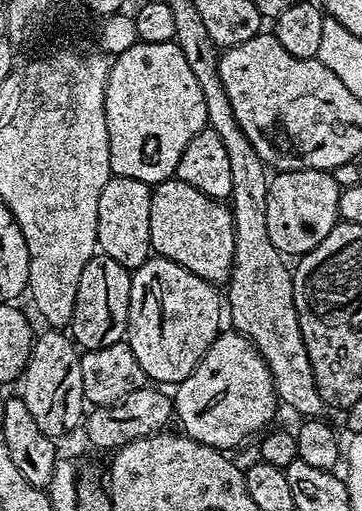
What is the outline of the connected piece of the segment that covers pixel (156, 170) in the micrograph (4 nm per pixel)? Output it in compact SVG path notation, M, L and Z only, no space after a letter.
M138 41L125 52L115 55L107 77L105 116L110 172L119 177L131 177L135 181L143 181L150 185L159 184L165 179L176 176L179 157L183 157L183 149L191 145L191 137L195 137L195 133L199 133L209 121L203 89L199 89L199 81L195 79L195 73L191 73L191 65L187 65L187 57L183 57L183 49L179 49L176 41L171 43Z

